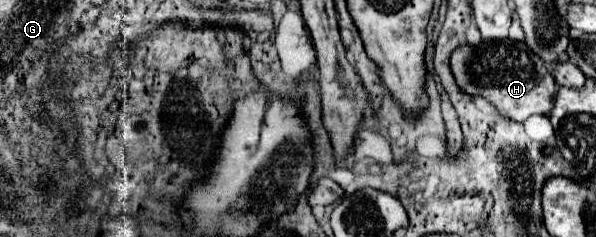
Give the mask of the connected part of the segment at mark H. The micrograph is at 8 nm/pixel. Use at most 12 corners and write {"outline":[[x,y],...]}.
{"outline":[[525,42],[451,54],[469,96],[515,122],[549,114],[557,82]]}

